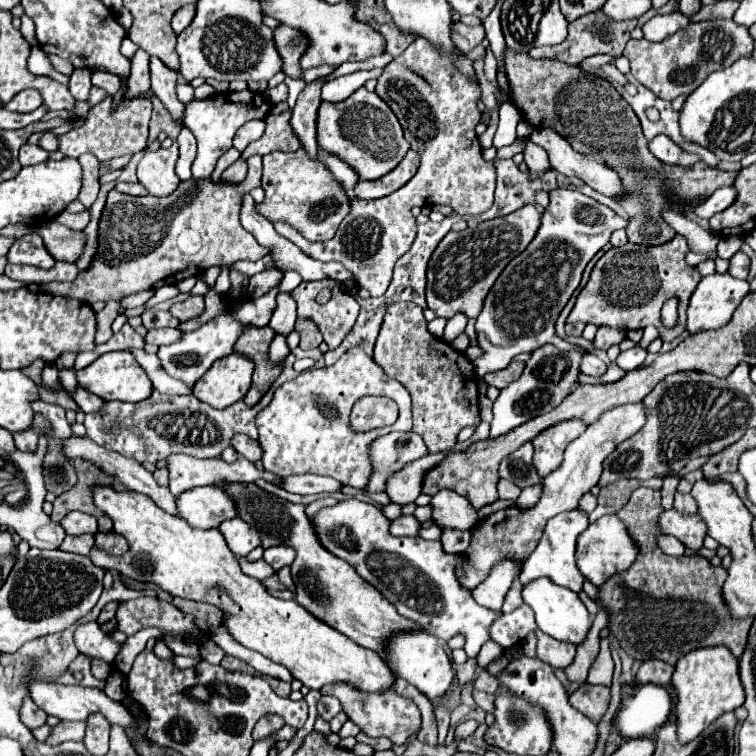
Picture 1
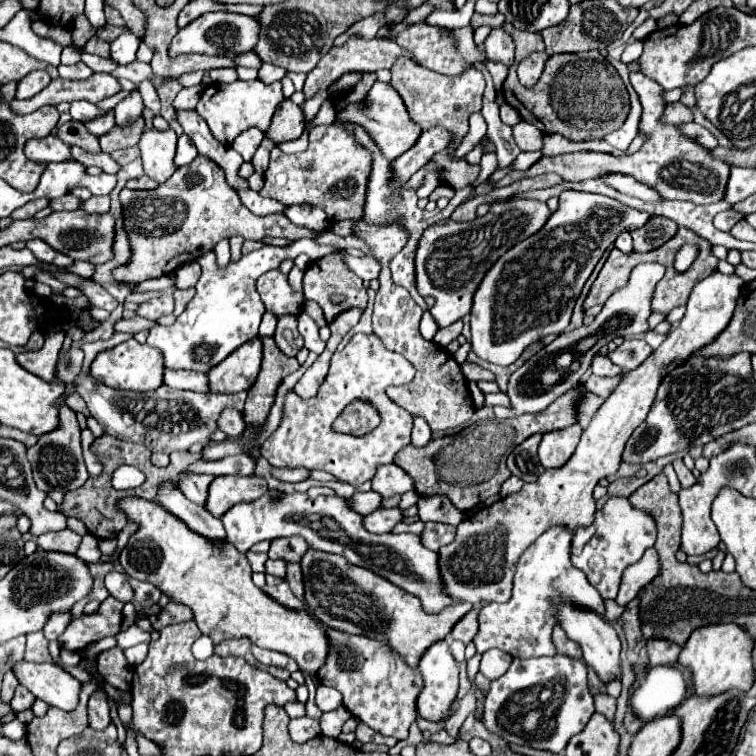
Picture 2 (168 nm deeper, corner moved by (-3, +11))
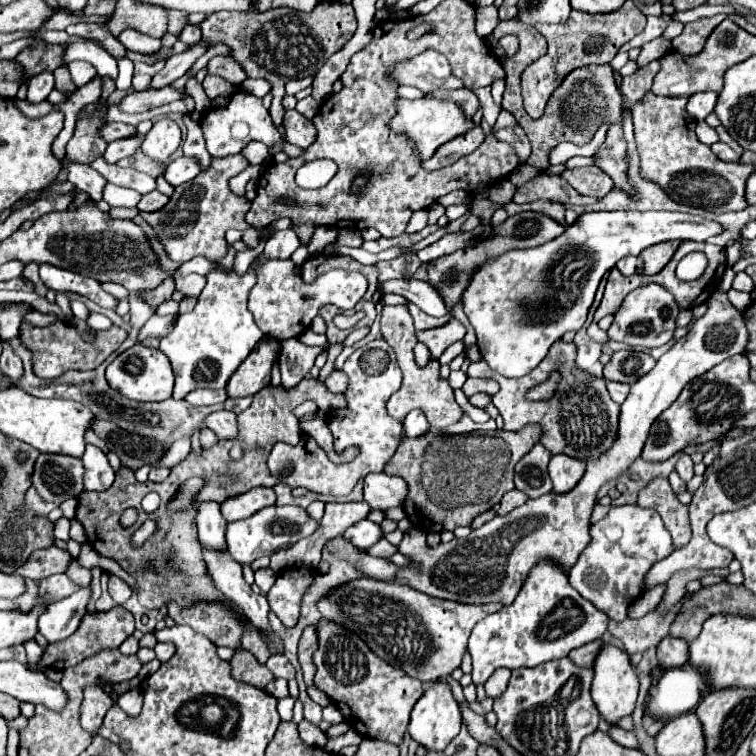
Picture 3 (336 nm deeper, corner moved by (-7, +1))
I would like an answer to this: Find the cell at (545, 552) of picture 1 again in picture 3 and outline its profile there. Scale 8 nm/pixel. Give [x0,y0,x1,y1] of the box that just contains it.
[469,559,609,685]

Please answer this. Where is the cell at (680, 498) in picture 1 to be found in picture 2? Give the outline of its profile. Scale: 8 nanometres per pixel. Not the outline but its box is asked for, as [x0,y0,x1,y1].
[673,457,695,487]

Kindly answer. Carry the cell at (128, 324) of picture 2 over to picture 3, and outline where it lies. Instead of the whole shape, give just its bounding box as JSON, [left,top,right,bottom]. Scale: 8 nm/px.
[19,321,127,379]

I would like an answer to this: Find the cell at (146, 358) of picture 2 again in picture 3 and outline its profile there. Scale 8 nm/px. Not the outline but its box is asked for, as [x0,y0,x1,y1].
[105,345,173,401]

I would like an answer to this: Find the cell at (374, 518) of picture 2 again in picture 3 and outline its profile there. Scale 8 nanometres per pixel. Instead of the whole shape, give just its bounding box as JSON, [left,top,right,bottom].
[343,519,383,549]

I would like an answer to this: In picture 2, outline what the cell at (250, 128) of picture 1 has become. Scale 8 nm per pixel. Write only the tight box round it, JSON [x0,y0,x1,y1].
[233,129,265,161]

